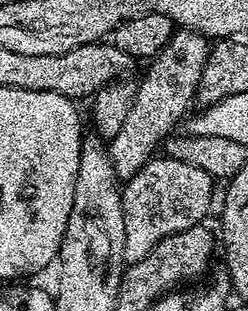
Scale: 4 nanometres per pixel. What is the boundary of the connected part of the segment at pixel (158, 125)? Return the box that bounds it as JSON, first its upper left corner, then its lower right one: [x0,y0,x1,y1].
[107,28,209,180]

